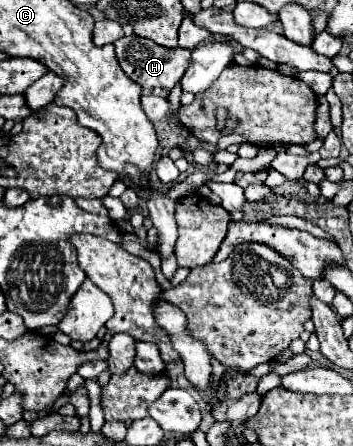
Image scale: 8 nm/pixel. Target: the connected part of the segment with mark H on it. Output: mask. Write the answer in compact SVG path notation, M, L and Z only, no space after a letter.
M125 36L117 42L113 42L115 52L117 52L117 60L121 64L121 70L143 88L143 94L155 94L155 96L163 96L167 98L171 88L175 84L181 82L185 68L189 68L189 58L191 58L191 50L185 48L165 48L159 44L153 44L153 40L141 38L141 36Z

